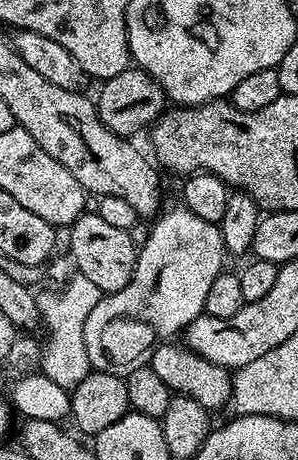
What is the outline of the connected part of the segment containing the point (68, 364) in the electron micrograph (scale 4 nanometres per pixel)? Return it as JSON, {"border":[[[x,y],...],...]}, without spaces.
{"border":[[[74,272],[67,284],[57,291],[39,291],[36,304],[41,323],[47,327],[47,343],[41,361],[41,373],[55,384],[68,391],[85,379],[92,370],[91,362],[85,348],[84,327],[88,315],[93,311],[103,293],[89,278]]]}

